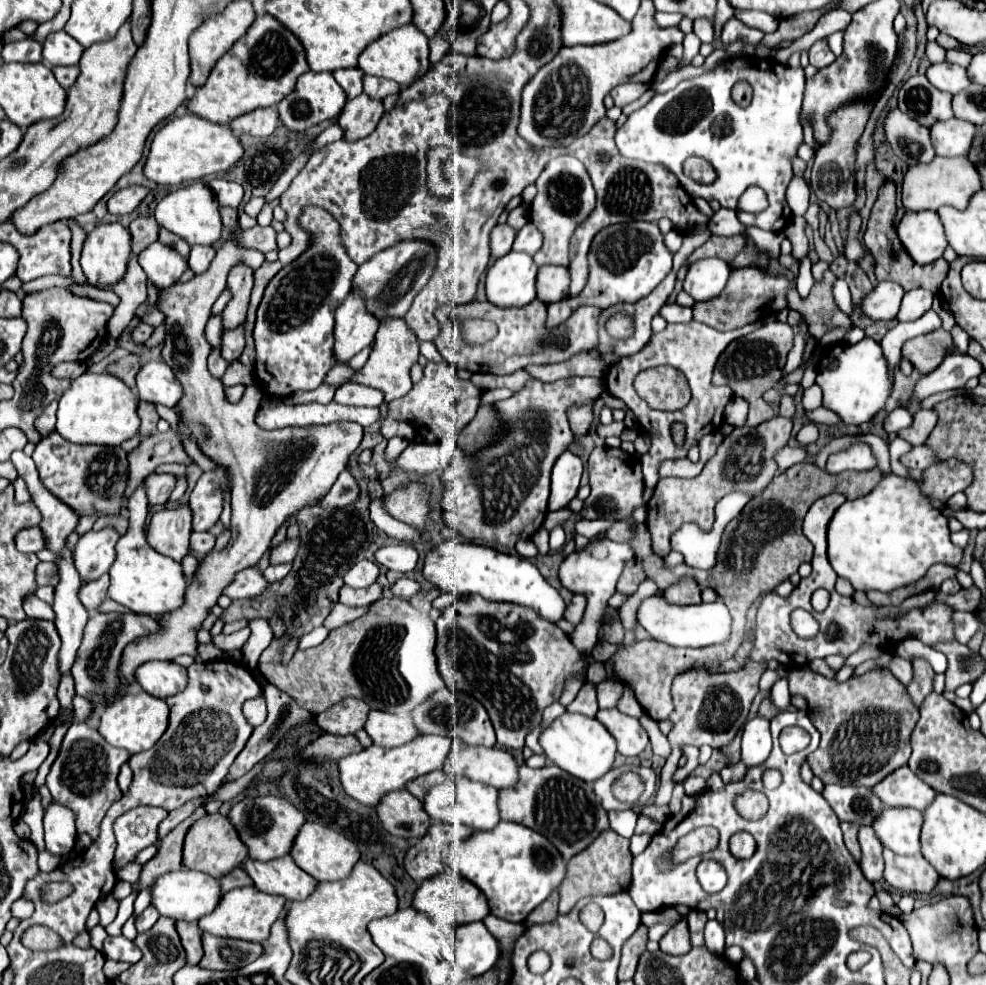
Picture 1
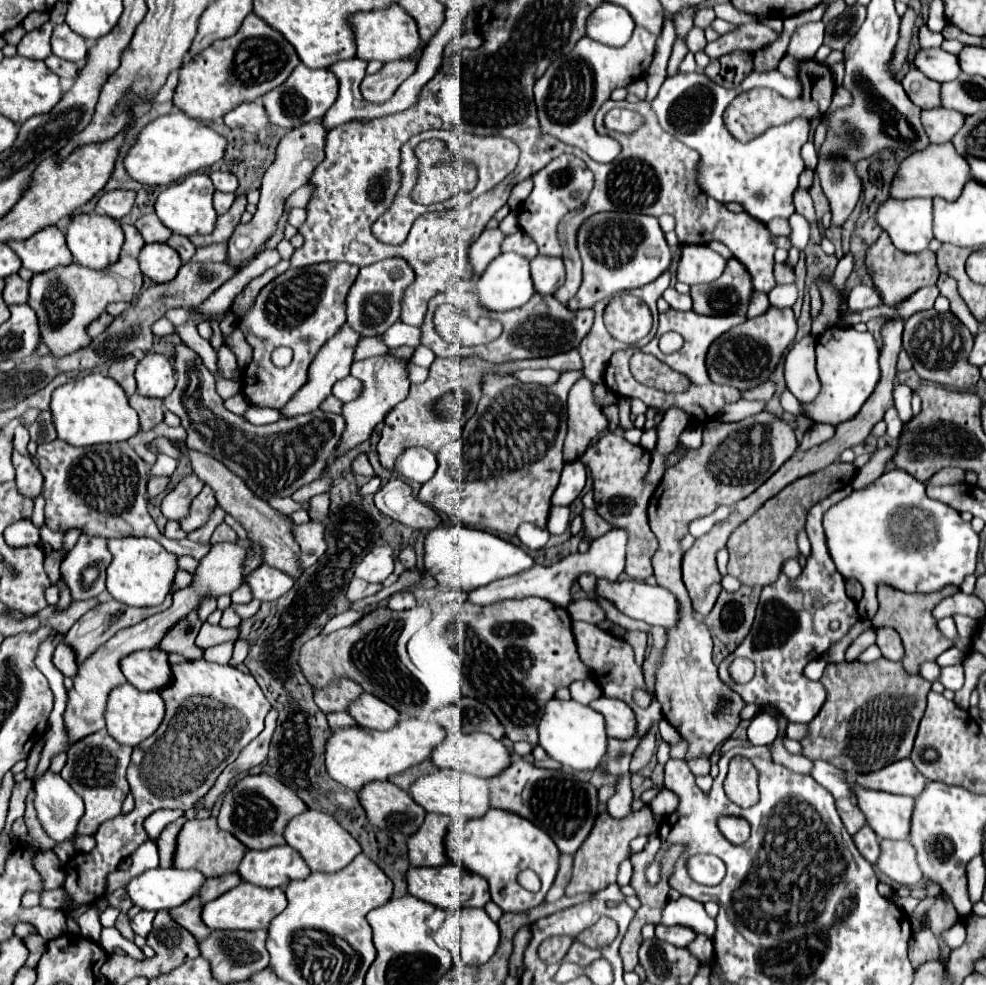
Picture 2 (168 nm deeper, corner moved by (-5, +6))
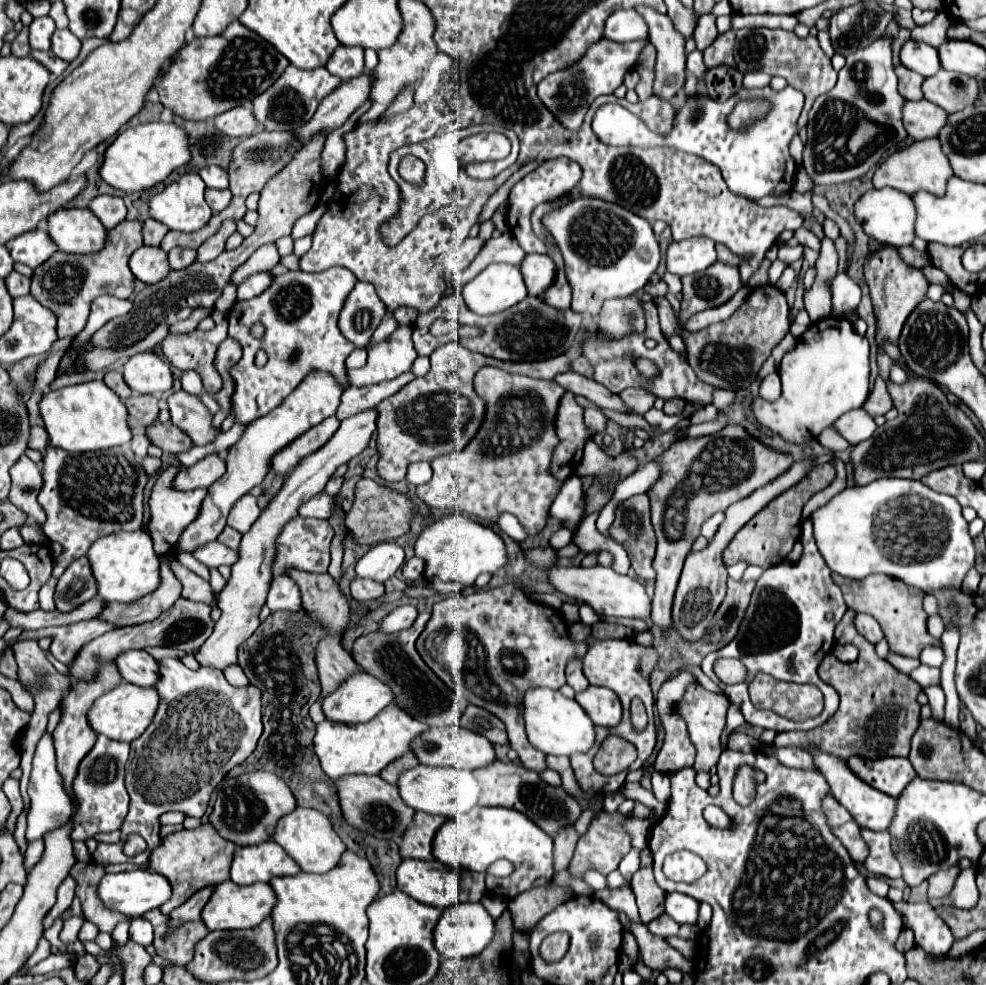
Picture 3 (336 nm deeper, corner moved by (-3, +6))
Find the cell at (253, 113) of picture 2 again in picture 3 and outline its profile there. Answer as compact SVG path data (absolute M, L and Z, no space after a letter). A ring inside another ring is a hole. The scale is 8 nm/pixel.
M236 106L228 112L222 112L220 116L214 118L214 126L226 136L238 136L238 138L246 138L256 132L256 120L252 116L250 106Z

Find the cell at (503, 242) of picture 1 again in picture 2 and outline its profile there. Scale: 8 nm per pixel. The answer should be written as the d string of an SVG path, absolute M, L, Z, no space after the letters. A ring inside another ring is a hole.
M500 228L494 230L484 230L480 238L474 242L474 248L470 248L470 262L474 264L476 276L482 276L486 266L502 254L502 242L504 242L504 232Z

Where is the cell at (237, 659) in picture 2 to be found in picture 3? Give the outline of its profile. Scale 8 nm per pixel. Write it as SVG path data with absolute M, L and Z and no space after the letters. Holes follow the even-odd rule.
M236 664L236 668L228 668L228 672L224 672L224 676L226 676L226 680L232 684L232 686L236 686L236 688L242 688L242 686L248 686L248 678L244 676L244 672L242 672L242 668Z

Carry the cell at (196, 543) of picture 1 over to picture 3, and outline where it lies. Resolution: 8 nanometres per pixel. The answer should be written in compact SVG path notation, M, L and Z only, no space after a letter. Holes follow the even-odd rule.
M226 526L224 528L224 532L218 536L218 540L222 542L222 544L226 544L228 548L238 548L240 546L240 540L242 540L242 534L238 532L238 530L234 530L234 528L230 528L230 526Z

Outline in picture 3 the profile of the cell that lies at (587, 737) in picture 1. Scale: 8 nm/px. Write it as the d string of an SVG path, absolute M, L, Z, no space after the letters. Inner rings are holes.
M530 688L524 694L524 722L528 740L534 744L534 748L546 754L570 756L574 752L586 752L594 744L594 724L588 714L576 700L570 700L550 688Z

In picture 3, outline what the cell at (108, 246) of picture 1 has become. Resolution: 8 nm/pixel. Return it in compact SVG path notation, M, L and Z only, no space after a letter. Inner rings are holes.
M60 208L48 216L48 234L58 250L88 254L104 246L106 230L88 208Z

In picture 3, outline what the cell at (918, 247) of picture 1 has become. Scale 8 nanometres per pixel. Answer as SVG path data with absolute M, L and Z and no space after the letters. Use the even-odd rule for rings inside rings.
M872 188L866 194L862 194L860 200L854 204L854 216L856 222L864 228L864 232L880 244L900 248L900 246L910 246L910 242L914 240L916 208L912 204L912 198L904 192L898 192L894 188L882 188L882 190Z

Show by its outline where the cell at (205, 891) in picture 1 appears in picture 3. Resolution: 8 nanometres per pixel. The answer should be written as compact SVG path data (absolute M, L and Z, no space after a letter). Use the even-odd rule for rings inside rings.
M134 870L134 872L118 872L118 874L104 874L104 878L98 884L98 896L102 900L102 904L108 910L116 910L120 914L138 918L142 914L146 914L152 908L162 906L172 894L172 888L168 884L168 880L164 880L164 876L152 872L152 870Z

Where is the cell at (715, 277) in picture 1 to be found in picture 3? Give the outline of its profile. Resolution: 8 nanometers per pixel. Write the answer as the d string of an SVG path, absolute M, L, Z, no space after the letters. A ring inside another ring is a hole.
M706 236L670 242L666 252L666 266L672 274L678 274L678 276L702 272L714 262L716 262L716 250L712 240Z

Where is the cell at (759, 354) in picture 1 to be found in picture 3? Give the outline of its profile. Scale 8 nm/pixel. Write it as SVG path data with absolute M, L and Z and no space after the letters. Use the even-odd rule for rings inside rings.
M772 284L752 288L748 298L728 320L710 324L698 332L688 332L688 330L676 326L674 310L666 298L656 298L654 302L658 306L662 332L666 336L672 336L672 334L682 336L682 340L686 344L686 352L688 352L688 364L692 366L692 370L696 372L696 376L702 382L706 382L714 388L734 390L734 388L742 388L742 386L748 386L750 382L754 382L760 366L770 356L772 348L790 330L790 320L788 320L790 312L788 312L786 296L782 290L778 290Z

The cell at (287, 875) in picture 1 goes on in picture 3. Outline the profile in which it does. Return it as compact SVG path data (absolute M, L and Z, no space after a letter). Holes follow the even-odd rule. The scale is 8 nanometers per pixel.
M266 840L262 844L236 848L230 880L236 884L270 882L276 876L290 876L298 870L296 862L274 840Z

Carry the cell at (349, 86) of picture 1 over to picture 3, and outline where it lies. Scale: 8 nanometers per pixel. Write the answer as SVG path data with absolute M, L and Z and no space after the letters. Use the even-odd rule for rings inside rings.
M340 44L330 56L326 70L334 76L340 76L340 80L350 80L358 76L360 72L364 72L364 50L360 46Z

